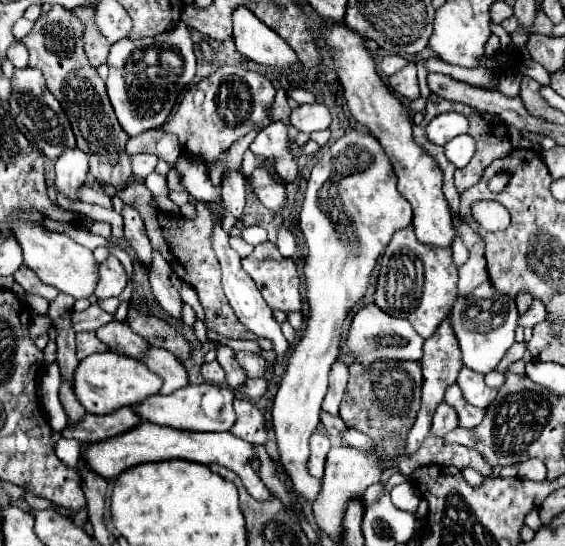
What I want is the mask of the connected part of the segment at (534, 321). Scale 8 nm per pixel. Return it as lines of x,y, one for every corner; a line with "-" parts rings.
533,300
533,304
531,304
531,308
527,308
527,312
519,318
519,326
523,326
523,328
533,328
533,326
537,326
539,322
543,322
545,320
545,306
539,302
539,300

